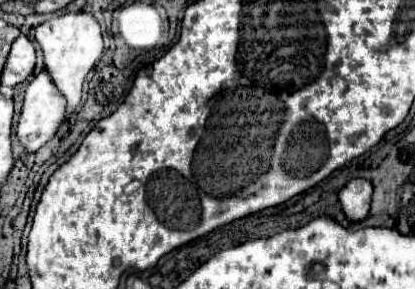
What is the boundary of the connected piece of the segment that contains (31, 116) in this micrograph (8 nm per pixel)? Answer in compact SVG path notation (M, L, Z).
M42 70L40 74L34 76L34 80L28 84L28 88L24 92L22 114L20 114L20 122L16 126L20 144L26 150L36 152L40 146L44 146L56 134L60 124L64 122L64 114L66 114L66 98L62 98L62 94L58 94L58 88L54 86L54 82L50 82L50 74L46 74L46 70Z

